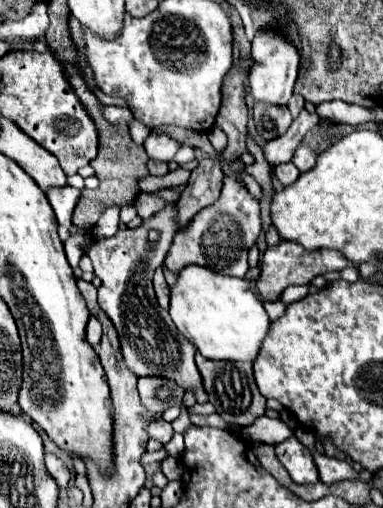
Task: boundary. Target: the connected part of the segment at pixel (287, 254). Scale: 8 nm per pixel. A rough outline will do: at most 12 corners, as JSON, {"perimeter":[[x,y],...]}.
{"perimeter":[[280,241],[264,253],[256,295],[278,301],[286,287],[352,263],[338,251],[308,253]]}

